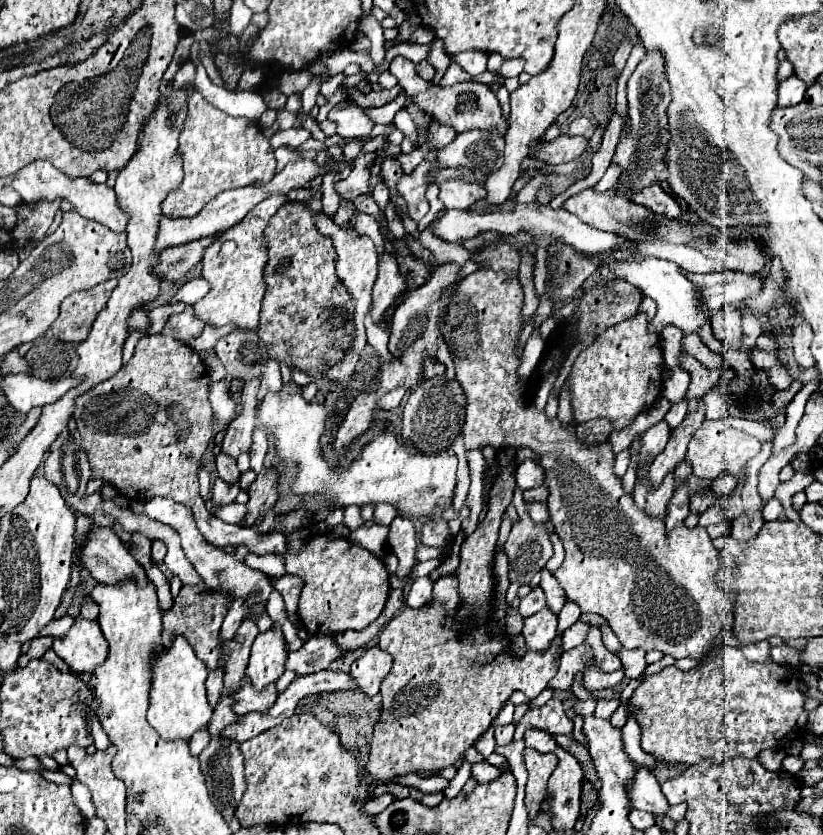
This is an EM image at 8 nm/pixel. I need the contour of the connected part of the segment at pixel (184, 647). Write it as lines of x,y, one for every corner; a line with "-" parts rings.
174,634
172,646
158,646
152,662
152,688
150,688
150,726
166,740
190,740
194,732
206,726
212,718
212,708
206,698
206,664
196,656
194,648
182,634

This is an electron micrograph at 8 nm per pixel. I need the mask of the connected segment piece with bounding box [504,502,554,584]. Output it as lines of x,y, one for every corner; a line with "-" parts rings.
522,502
516,504
516,510
518,510
518,522
512,524
504,550
510,558
510,582
528,584
532,576
540,572
554,554
550,542
552,530
546,524
532,522

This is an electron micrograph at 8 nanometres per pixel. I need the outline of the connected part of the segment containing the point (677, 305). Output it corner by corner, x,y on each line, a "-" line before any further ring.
636,252
636,254
632,254
632,258
608,260
606,264
608,264
608,268
612,268
614,278
620,278
620,280
632,284
644,296
652,298
658,304
656,316
648,322
649,330
652,333
659,336
663,328
666,328
668,324
674,324
680,330
684,330
686,334
696,334
708,320
708,312
702,310
702,306
700,306
698,290
694,290
694,284
688,282
688,278
684,278
684,274
680,272
678,266
674,266
674,262
642,256

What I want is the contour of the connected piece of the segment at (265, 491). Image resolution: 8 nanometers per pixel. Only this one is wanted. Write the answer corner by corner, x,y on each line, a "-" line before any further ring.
274,468
270,470
262,470
258,474
258,478
248,486
248,494
250,494
250,500
246,504
246,508
250,510
250,522
246,522
246,528
248,526
254,526
254,520
260,516
260,514
266,514
278,500
278,472

